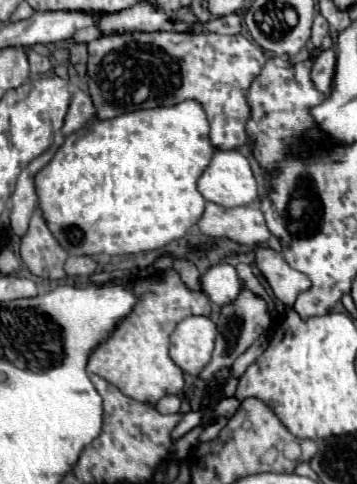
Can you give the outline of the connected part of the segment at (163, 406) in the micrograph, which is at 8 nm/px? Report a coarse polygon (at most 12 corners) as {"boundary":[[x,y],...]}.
{"boundary":[[167,395],[157,403],[159,411],[179,411],[179,397]]}

